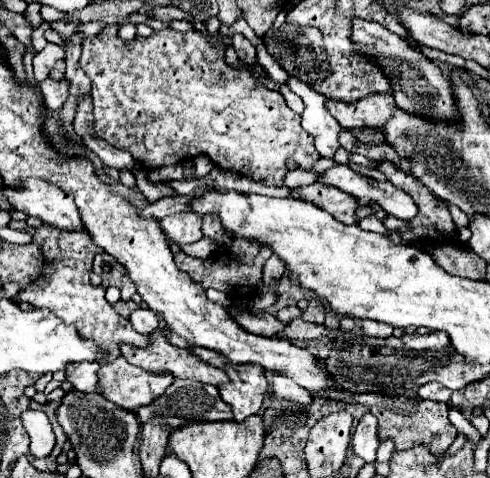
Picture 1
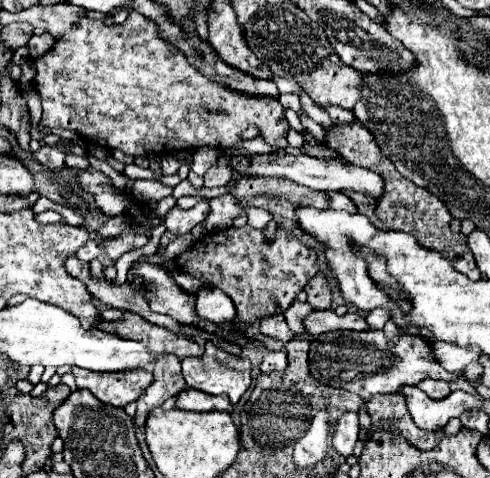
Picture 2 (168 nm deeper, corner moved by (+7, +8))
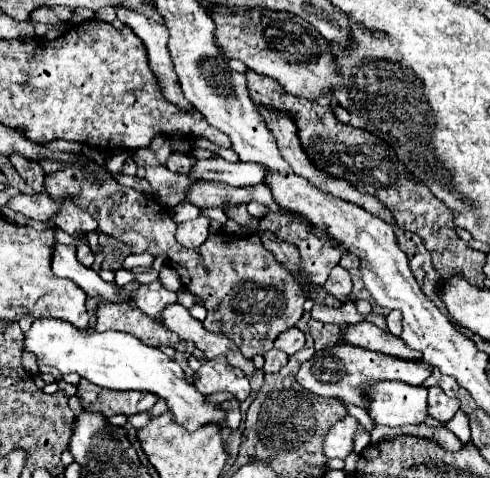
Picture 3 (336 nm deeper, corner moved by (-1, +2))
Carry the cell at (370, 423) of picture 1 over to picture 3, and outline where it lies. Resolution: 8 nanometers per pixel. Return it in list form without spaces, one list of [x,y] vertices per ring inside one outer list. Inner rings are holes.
[[[344,416],[338,420],[330,430],[328,436],[324,438],[322,452],[326,458],[346,458],[352,452],[352,438],[356,432],[358,420],[352,416]]]

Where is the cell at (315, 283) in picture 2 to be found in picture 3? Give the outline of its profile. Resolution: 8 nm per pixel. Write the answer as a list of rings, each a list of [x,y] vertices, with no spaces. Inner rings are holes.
[[[334,266],[330,276],[328,276],[328,280],[326,280],[326,284],[324,284],[324,288],[342,302],[350,294],[350,290],[352,290],[350,272],[344,270],[342,266]]]

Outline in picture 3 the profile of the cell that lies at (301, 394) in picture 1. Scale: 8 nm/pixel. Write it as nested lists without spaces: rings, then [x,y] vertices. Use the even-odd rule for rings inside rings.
[[[272,348],[272,350],[268,350],[266,354],[264,354],[264,372],[268,374],[268,372],[278,372],[286,362],[288,362],[288,356],[284,354],[284,352],[280,352],[280,350],[276,350],[276,348]]]

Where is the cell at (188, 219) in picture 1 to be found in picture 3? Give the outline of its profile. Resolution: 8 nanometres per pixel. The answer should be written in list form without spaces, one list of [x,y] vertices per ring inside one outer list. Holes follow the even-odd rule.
[[[206,216],[178,224],[178,232],[176,232],[178,244],[190,250],[196,250],[208,240],[208,226],[210,226],[210,220]]]

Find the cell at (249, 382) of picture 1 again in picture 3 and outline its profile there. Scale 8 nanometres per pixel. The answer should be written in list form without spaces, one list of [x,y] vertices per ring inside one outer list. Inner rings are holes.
[[[192,356],[188,360],[188,364],[194,370],[194,384],[202,394],[230,392],[240,402],[244,402],[248,398],[248,394],[250,394],[248,378],[242,374],[240,368],[228,366],[228,362],[224,362],[224,358],[198,360]]]

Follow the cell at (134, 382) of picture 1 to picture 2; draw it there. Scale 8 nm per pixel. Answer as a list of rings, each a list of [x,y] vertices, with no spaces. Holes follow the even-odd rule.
[[[72,368],[78,388],[90,390],[100,402],[112,406],[126,406],[152,384],[152,372],[88,372]]]

